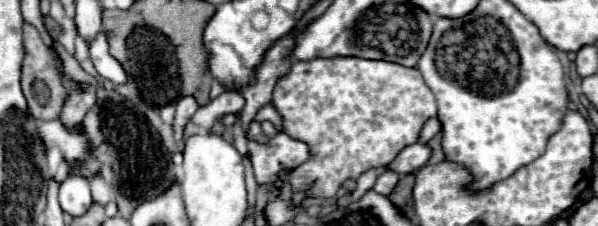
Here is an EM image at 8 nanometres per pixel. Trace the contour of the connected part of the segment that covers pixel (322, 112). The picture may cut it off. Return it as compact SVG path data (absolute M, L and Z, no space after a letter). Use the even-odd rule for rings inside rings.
M335 56L295 62L291 72L277 82L273 90L273 106L281 114L283 132L295 140L305 142L311 152L307 162L291 170L287 182L295 192L307 188L313 198L333 198L345 180L357 180L363 172L371 168L391 164L405 146L415 144L419 140L423 124L429 118L437 116L437 100L427 88L417 68L357 56Z

